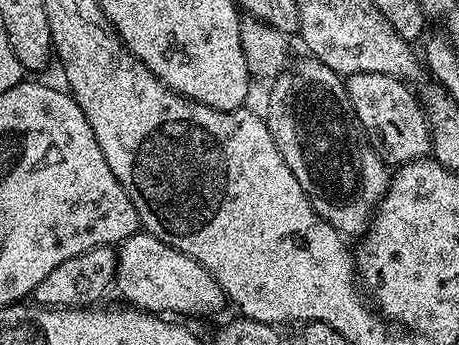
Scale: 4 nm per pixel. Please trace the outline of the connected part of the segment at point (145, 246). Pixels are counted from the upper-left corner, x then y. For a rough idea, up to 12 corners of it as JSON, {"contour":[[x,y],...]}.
{"contour":[[138,230],[115,288],[142,312],[205,316],[225,292],[199,262]]}

